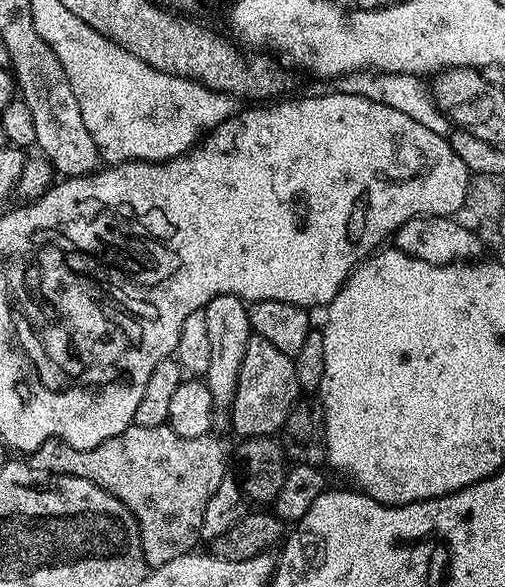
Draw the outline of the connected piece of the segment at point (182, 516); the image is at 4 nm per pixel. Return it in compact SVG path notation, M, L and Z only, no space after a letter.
M133 422L122 434L90 450L78 450L65 440L47 440L34 453L34 464L37 469L52 472L48 474L86 478L118 498L140 524L149 569L161 568L174 558L189 555L195 549L192 547L201 543L206 502L226 475L224 448L214 437L182 438L163 424L138 426Z

